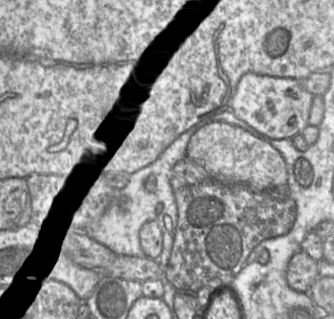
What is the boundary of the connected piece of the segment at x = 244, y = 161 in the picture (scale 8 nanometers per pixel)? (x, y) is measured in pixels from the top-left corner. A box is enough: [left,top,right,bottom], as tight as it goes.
[186,121,287,191]

